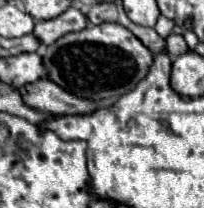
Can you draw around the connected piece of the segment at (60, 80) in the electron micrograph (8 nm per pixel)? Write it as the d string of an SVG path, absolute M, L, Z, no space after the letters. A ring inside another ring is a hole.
M99 24L87 26L79 32L69 32L51 46L41 48L39 54L49 80L77 98L89 98L93 102L113 102L115 98L131 92L137 82L147 76L147 66L151 66L151 50L147 50L127 28L119 24Z

